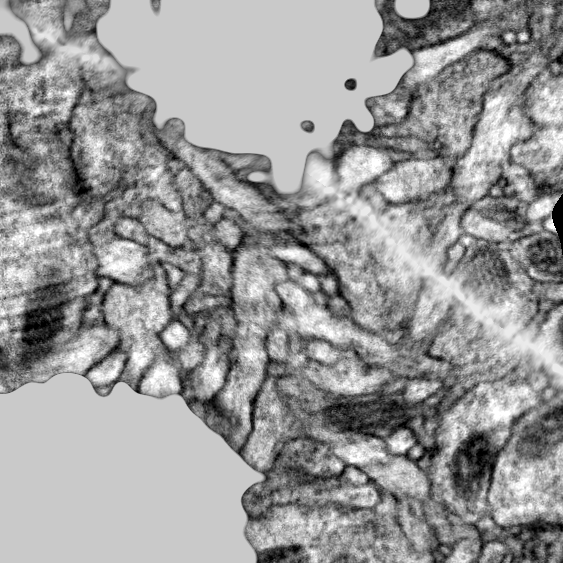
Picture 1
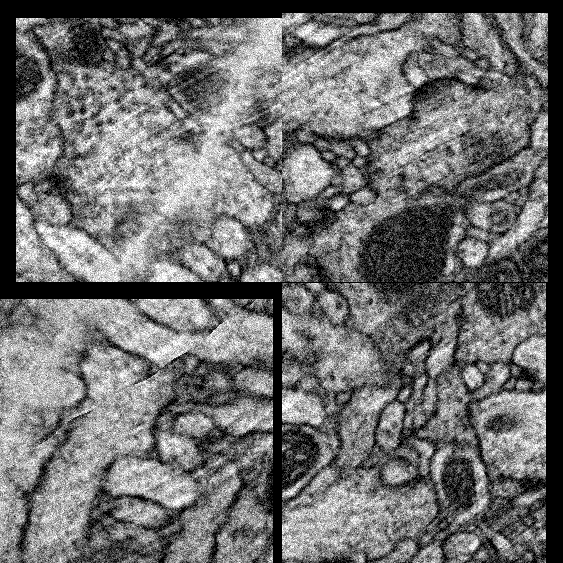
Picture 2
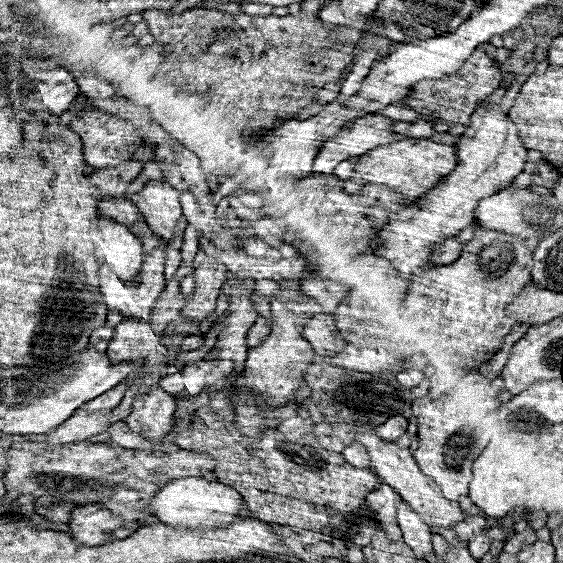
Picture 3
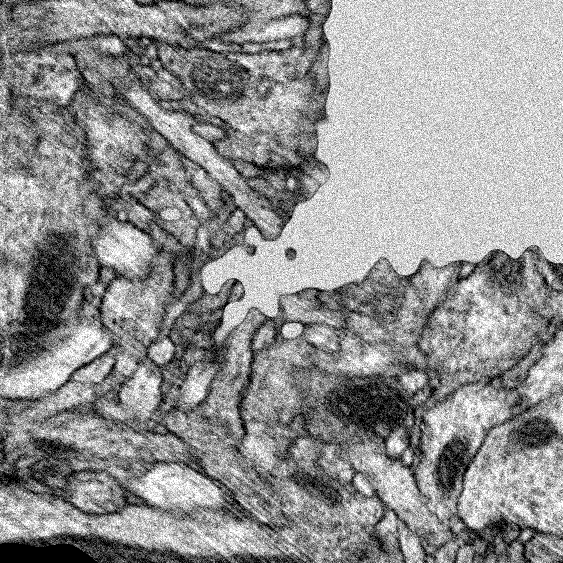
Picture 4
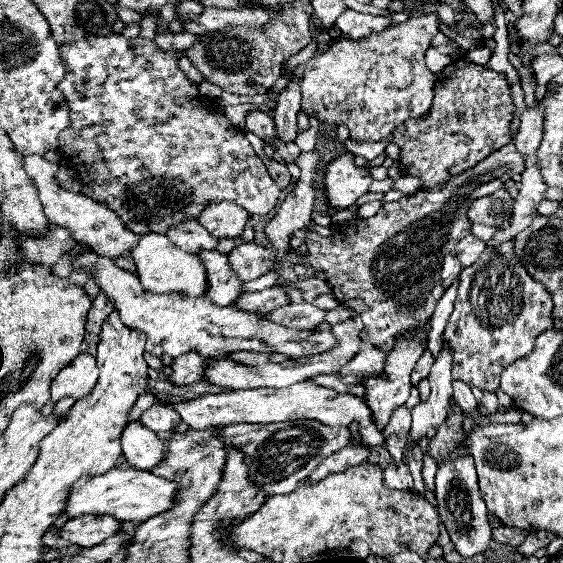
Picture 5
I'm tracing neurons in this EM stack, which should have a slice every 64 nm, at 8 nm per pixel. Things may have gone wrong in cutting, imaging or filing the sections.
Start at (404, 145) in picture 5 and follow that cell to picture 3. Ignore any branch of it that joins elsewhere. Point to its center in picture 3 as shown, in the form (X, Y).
(450, 100)

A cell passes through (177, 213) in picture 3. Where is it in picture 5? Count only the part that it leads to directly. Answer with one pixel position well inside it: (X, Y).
(222, 218)

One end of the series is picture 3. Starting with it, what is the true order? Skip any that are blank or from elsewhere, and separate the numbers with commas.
3, 4, 1, 5, 2

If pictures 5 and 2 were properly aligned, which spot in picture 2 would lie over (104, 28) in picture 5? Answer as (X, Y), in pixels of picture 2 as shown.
(98, 61)

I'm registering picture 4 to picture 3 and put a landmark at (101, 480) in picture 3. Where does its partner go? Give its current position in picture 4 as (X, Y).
(93, 451)

